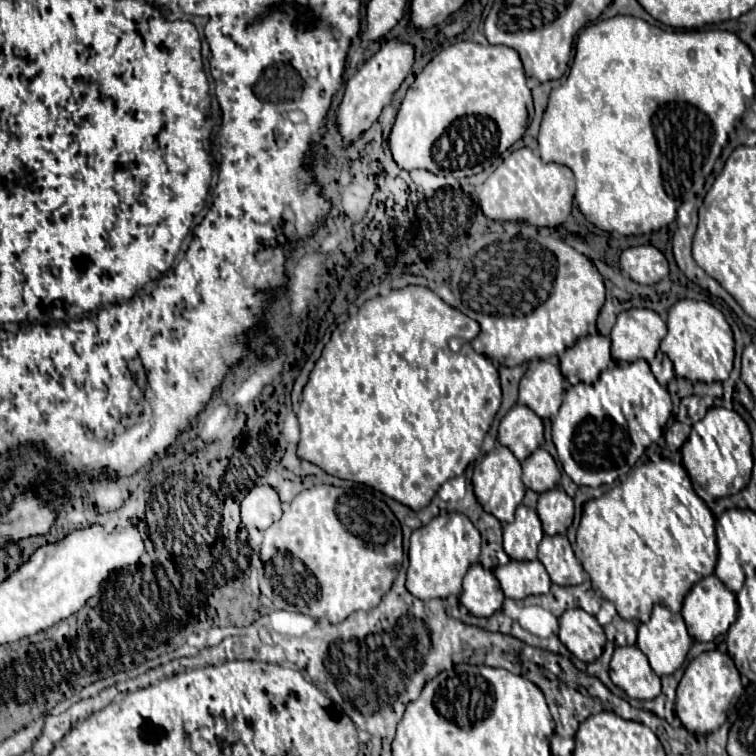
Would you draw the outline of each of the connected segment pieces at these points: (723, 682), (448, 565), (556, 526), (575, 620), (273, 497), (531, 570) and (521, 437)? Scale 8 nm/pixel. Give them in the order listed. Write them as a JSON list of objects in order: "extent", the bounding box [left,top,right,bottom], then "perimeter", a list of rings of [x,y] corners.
[{"extent":[675,650,741,734],"perimeter":[[[719,650],[703,652],[685,668],[685,674],[676,689],[675,714],[691,734],[711,734],[721,728],[741,694],[741,676],[729,654]]]},{"extent":[407,512,481,598],"perimeter":[[[445,512],[435,516],[427,526],[413,530],[409,546],[409,568],[407,568],[407,590],[421,598],[447,598],[449,594],[461,594],[461,582],[471,564],[479,558],[481,534],[465,514]]]},{"extent":[537,488,574,536],"perimeter":[[[561,488],[543,492],[537,502],[537,514],[547,536],[565,534],[574,519],[574,501]]]},{"extent":[559,608,605,662],"perimeter":[[[573,608],[559,618],[559,626],[559,640],[575,658],[583,662],[595,662],[601,656],[605,632],[595,616],[583,612],[581,608]]]},{"extent":[241,484,281,530],"perimeter":[[[269,484],[251,488],[241,502],[241,522],[243,522],[243,526],[265,530],[277,518],[281,518],[279,494]]]},{"extent":[495,560,551,600],"perimeter":[[[511,560],[507,566],[495,568],[495,578],[499,580],[505,598],[513,600],[523,600],[531,594],[547,594],[551,588],[549,574],[539,560]]]},{"extent":[499,404,543,462],"perimeter":[[[515,404],[499,422],[499,442],[521,462],[543,442],[543,420],[523,404]]]}]

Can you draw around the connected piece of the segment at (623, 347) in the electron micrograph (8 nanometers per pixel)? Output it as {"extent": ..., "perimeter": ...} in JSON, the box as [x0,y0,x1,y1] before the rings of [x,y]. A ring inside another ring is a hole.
{"extent":[611,308,667,362],"perimeter":[[[645,308],[625,310],[611,330],[611,356],[617,362],[635,362],[639,358],[651,362],[665,334],[667,326],[657,312]]]}

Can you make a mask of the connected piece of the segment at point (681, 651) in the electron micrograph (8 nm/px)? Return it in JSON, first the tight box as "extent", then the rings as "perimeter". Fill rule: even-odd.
{"extent":[637,606,693,676],"perimeter":[[[655,606],[651,612],[651,620],[639,626],[637,648],[649,658],[649,664],[657,676],[667,676],[667,674],[673,674],[677,668],[681,668],[691,644],[693,644],[693,640],[687,634],[687,628],[685,628],[681,614],[671,612],[665,606]]]}

